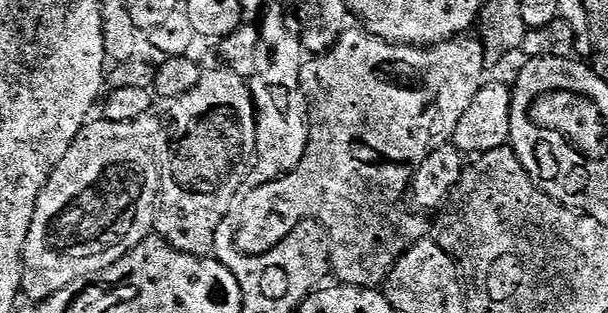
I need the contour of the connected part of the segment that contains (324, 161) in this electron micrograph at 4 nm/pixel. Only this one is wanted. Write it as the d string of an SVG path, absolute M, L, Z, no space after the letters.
M349 28L339 39L337 47L338 53L340 52L339 58L319 56L311 60L315 62L308 61L304 65L302 81L305 83L305 93L309 99L309 122L311 125L307 139L307 150L289 177L284 176L274 182L267 182L264 186L256 186L246 191L248 194L244 196L243 203L239 206L235 244L243 256L271 254L285 237L284 231L279 231L283 226L283 222L279 218L314 219L326 230L327 242L330 246L330 265L333 267L334 277L339 277L336 279L344 286L379 288L386 283L387 276L395 267L395 263L406 252L407 249L404 248L403 242L416 246L428 237L427 222L423 219L426 217L419 212L410 214L405 207L399 206L399 201L405 198L409 190L409 183L403 179L403 174L407 171L403 167L403 158L419 158L424 162L434 150L448 145L454 139L455 129L461 124L461 118L465 116L465 112L469 112L469 106L473 104L477 92L485 84L485 79L488 77L488 75L486 76L488 55L485 53L484 43L471 38L475 36L451 38L448 42L439 42L436 46L398 46L395 42L386 42L375 34L368 34L366 29L358 29Z

